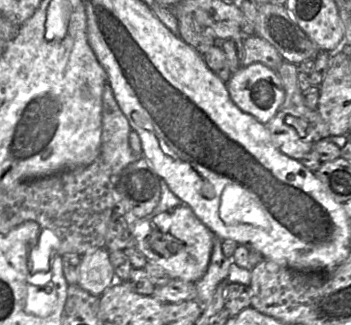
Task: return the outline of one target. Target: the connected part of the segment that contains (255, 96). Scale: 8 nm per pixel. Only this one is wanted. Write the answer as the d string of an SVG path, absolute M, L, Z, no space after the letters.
M261 63L241 67L226 85L237 107L264 125L280 110L285 98L277 72Z

